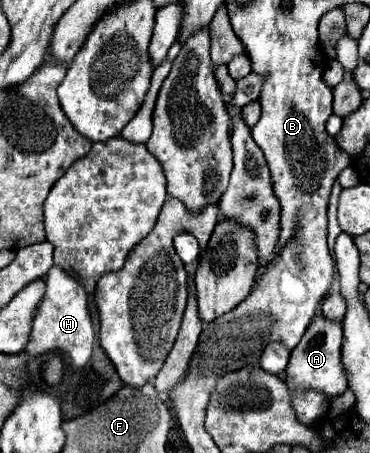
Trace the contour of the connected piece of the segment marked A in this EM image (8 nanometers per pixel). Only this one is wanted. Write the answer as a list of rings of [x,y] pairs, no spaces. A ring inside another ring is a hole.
[[[316,315],[312,325],[306,329],[302,341],[292,351],[286,383],[292,389],[316,389],[326,393],[328,397],[342,395],[348,389],[348,381],[344,377],[344,367],[340,365],[340,349],[342,349],[342,321],[328,321],[324,315]]]

